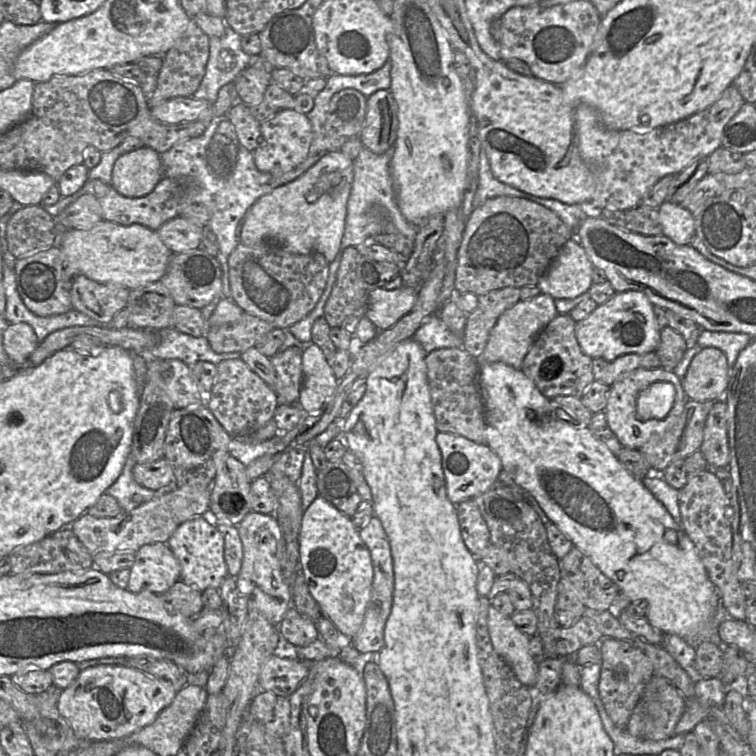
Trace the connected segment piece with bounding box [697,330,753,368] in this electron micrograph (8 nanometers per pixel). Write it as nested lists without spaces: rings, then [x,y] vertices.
[[[701,330],[697,344],[700,348],[715,347],[720,349],[727,358],[727,363],[731,368],[739,353],[753,340],[753,338],[741,332],[719,332]]]

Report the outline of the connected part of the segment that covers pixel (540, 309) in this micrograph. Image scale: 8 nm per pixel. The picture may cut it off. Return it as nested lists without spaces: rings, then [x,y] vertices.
[[[540,293],[530,300],[520,300],[497,319],[480,362],[502,362],[521,370],[523,360],[537,336],[558,314],[555,299],[548,294]]]

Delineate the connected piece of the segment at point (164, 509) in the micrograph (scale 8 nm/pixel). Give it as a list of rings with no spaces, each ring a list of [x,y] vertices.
[[[171,482],[156,491],[150,501],[130,512],[112,518],[97,518],[85,512],[71,524],[71,529],[93,557],[100,553],[136,552],[147,544],[167,543],[179,525],[202,516],[210,509],[210,494],[211,489],[178,488]]]

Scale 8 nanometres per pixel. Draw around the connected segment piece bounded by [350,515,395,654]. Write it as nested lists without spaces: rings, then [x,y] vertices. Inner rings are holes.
[[[373,515],[369,522],[359,529],[359,534],[370,551],[374,576],[371,599],[365,612],[363,624],[350,643],[359,652],[367,654],[379,652],[384,645],[385,626],[393,604],[395,578],[391,546],[381,520]]]

